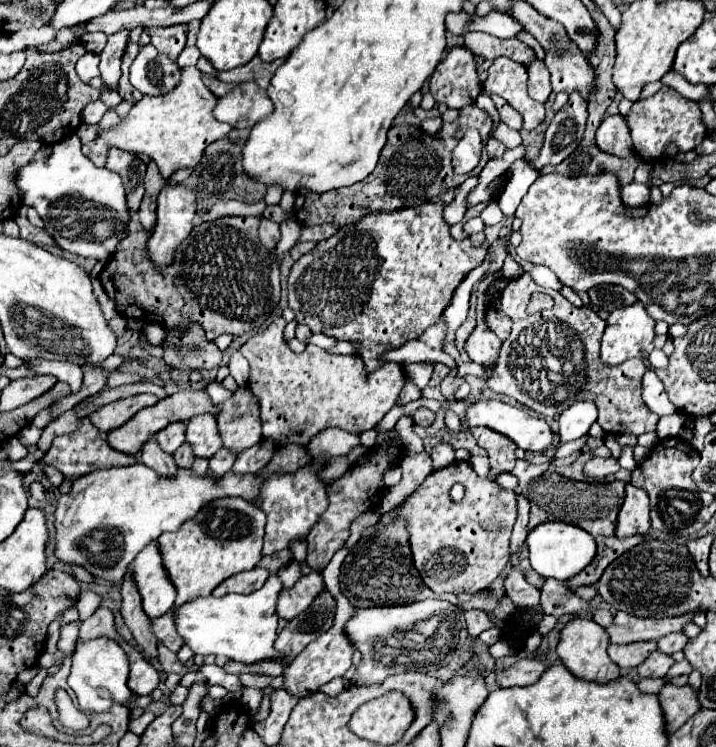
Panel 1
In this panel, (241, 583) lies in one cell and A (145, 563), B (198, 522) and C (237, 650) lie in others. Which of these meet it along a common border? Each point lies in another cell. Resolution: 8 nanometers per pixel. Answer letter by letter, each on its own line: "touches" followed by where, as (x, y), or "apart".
A: apart
B: touches (231, 575)
C: touches (241, 593)

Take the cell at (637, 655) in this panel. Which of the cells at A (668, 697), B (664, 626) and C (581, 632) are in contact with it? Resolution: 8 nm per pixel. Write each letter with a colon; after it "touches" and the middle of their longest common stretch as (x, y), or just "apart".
A: apart
B: touches (632, 642)
C: touches (611, 659)

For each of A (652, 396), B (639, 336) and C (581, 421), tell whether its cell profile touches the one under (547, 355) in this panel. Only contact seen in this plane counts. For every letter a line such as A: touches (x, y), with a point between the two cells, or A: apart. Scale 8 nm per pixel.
A: touches (642, 398)
B: touches (600, 352)
C: touches (579, 401)

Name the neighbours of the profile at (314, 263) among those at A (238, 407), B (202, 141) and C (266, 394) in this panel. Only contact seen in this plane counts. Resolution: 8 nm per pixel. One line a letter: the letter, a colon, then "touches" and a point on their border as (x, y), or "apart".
A: apart
B: apart
C: touches (365, 367)

